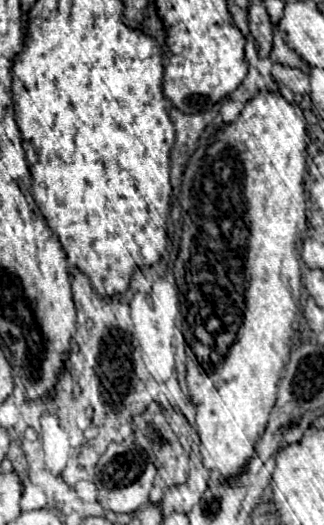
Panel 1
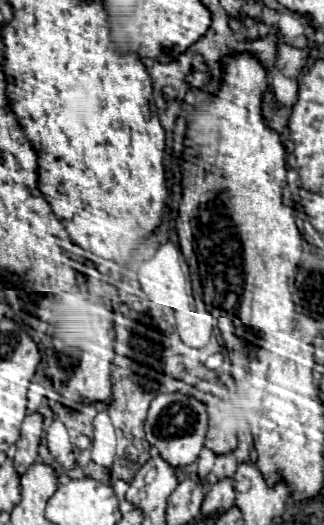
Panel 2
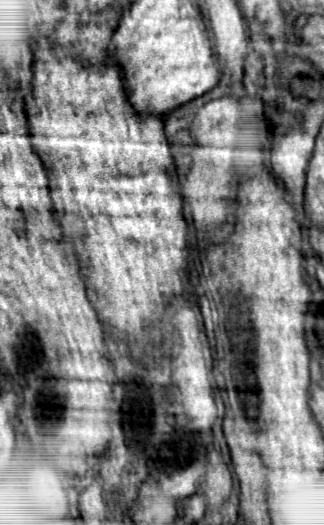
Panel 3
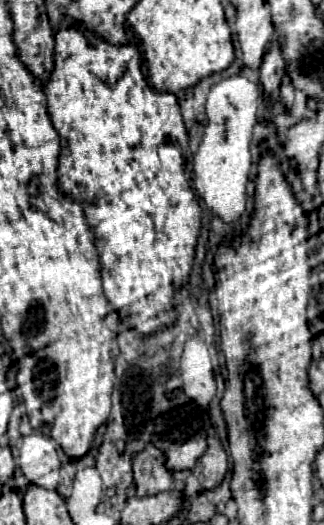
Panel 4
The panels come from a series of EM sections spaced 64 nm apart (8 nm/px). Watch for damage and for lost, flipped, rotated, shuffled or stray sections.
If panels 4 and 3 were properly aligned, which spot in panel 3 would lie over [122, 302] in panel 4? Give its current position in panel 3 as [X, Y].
[118, 330]

